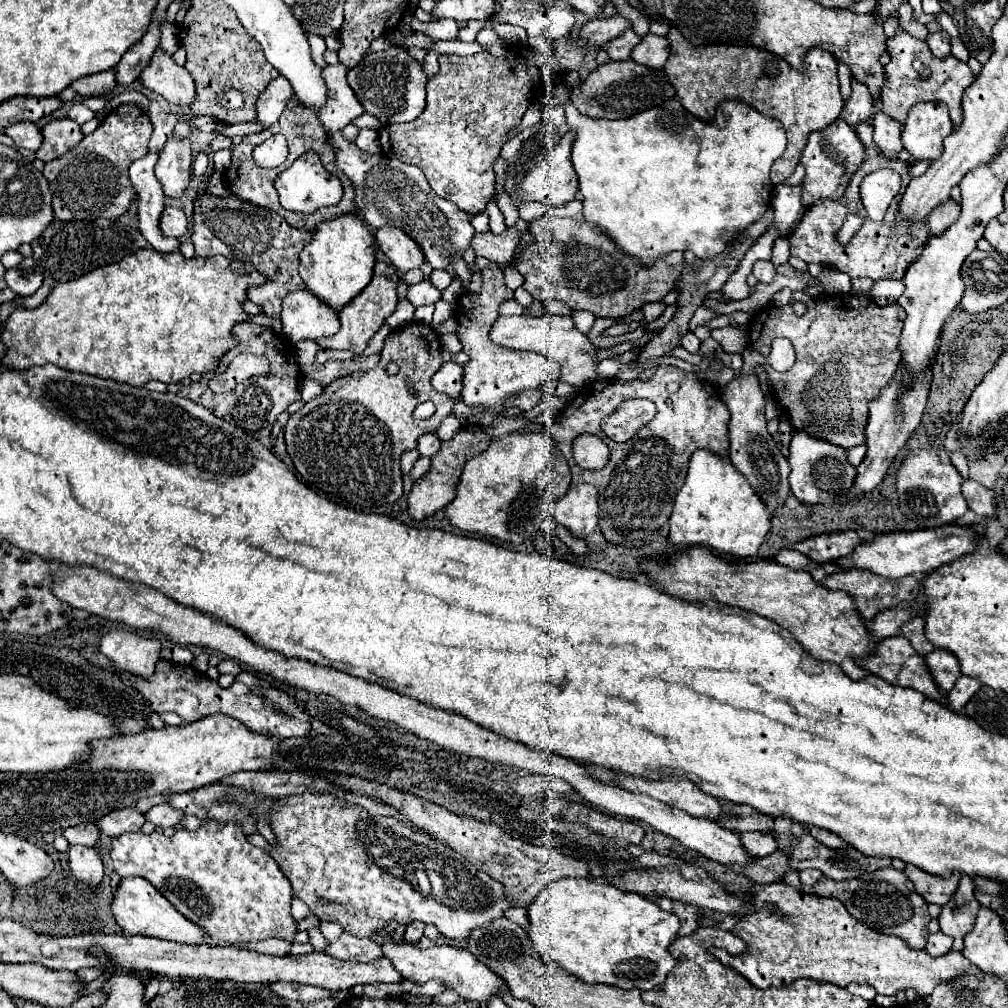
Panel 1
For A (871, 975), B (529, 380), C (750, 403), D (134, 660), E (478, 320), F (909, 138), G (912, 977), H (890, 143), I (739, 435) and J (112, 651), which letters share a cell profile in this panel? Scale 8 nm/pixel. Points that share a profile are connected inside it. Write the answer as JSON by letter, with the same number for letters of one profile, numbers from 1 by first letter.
{"A":1,"B":2,"C":3,"D":4,"E":2,"F":5,"G":1,"H":6,"I":3,"J":4}

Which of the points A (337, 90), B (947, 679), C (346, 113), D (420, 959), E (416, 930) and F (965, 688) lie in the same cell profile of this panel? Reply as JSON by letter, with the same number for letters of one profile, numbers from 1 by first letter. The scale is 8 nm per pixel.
{"A":1,"B":2,"C":1,"D":3,"E":4,"F":5}

